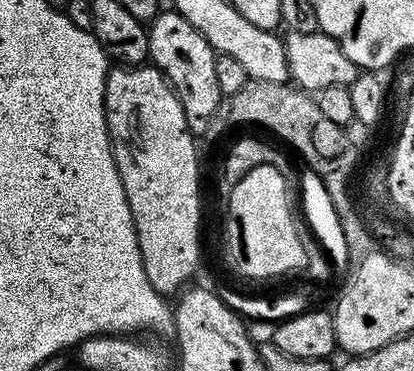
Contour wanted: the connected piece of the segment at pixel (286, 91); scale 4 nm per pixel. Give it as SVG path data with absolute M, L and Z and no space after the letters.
M249 80L242 92L231 95L226 102L226 110L236 122L253 122L256 126L265 126L268 130L276 130L280 138L289 142L289 147L296 151L300 146L310 146L310 132L314 126L322 122L326 116L316 116L318 104L315 97L292 84L282 82L253 82Z

